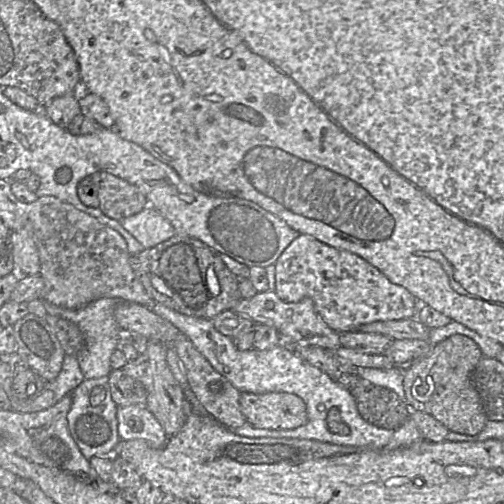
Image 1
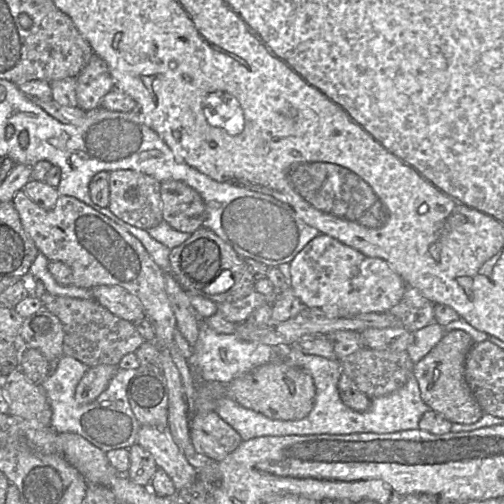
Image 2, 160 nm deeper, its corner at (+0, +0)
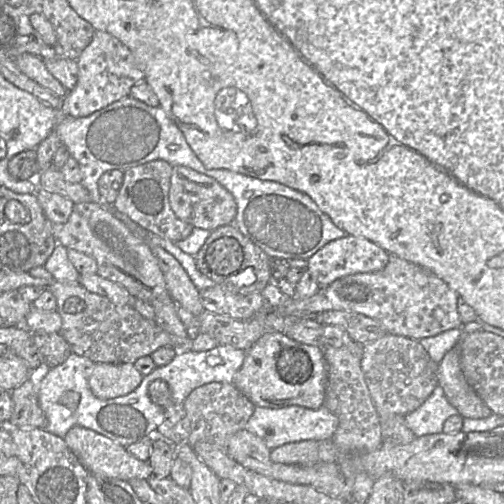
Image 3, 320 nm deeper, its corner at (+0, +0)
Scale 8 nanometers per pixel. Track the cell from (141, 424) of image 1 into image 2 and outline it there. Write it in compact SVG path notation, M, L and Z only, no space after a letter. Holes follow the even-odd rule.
M142 425L136 444L152 454L158 469L171 478L177 490L197 480L197 470L189 464L167 428Z

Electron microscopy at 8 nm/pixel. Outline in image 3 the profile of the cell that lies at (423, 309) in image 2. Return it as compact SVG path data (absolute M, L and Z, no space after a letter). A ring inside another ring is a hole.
M390 255L384 269L374 273L356 273L335 280L329 286L319 289L309 298L298 300L289 297L282 305L271 309L261 310L256 315L318 315L323 311L345 310L360 313L379 321L387 334L401 335L411 339L436 336L444 331L463 326L458 312L459 295L447 283L428 269L406 261L396 255Z

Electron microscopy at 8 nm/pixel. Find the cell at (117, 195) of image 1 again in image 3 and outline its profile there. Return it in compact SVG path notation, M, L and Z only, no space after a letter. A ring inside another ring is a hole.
M153 160L124 171L124 178L113 207L149 232L178 242L187 238L194 227L176 217L169 202L173 166L164 160Z

